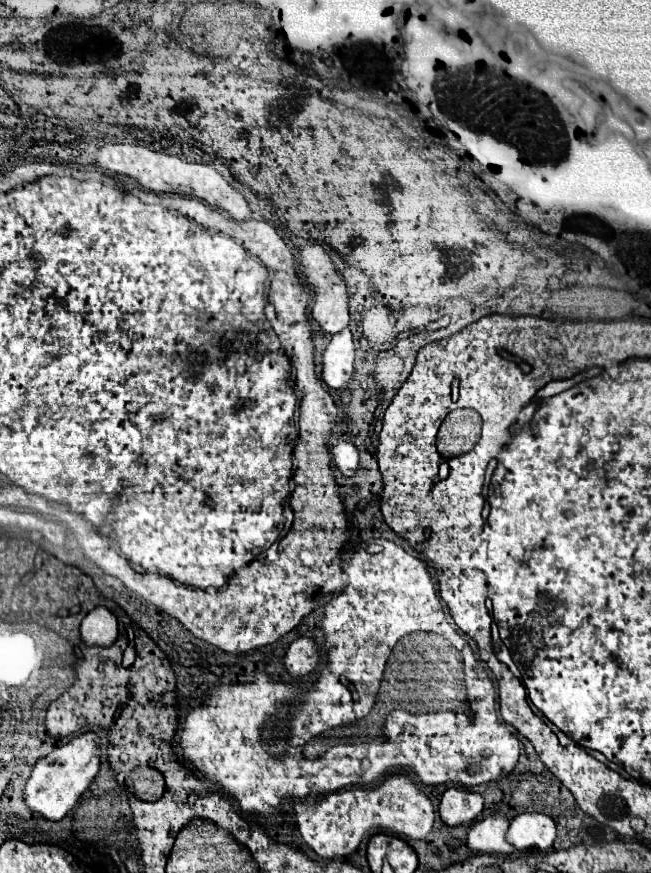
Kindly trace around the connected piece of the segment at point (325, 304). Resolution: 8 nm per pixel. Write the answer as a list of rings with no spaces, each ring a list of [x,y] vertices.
[[[307,244],[301,248],[301,274],[307,278],[307,282],[313,286],[315,292],[315,304],[313,304],[313,320],[329,332],[341,332],[349,326],[349,296],[347,296],[347,284],[343,282],[341,274],[333,266],[329,254],[319,244]]]

